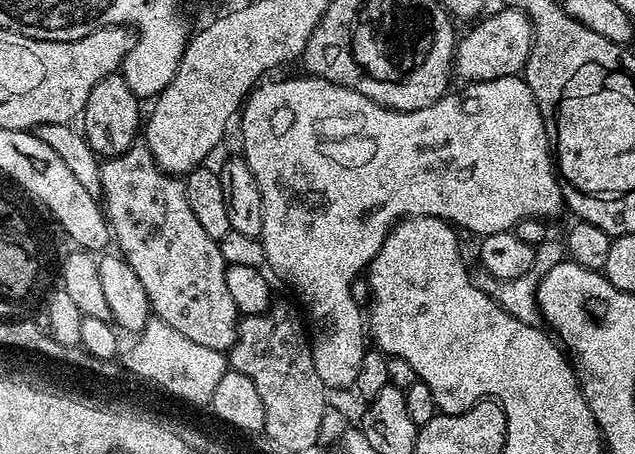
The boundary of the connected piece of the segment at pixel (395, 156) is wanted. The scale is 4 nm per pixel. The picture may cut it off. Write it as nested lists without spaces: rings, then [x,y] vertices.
[[[303,76],[304,78],[280,78],[277,82],[265,81],[257,85],[248,95],[239,115],[240,142],[244,145],[242,157],[250,164],[250,172],[254,172],[254,180],[258,180],[258,192],[262,196],[262,232],[260,243],[264,246],[264,261],[273,275],[277,274],[292,290],[300,293],[304,306],[308,309],[307,321],[310,323],[310,341],[314,356],[314,369],[318,371],[322,384],[329,391],[351,391],[358,380],[358,368],[362,365],[362,356],[366,349],[366,318],[362,306],[355,302],[351,295],[351,285],[367,271],[368,266],[378,256],[386,236],[393,226],[402,218],[418,216],[434,216],[443,222],[469,230],[475,236],[493,234],[503,230],[512,230],[522,218],[539,218],[552,220],[564,206],[564,198],[560,195],[560,184],[554,159],[548,144],[546,128],[542,120],[542,112],[532,98],[532,93],[523,77],[499,78],[485,82],[473,82],[465,85],[465,90],[449,92],[430,108],[417,110],[387,110],[374,100],[362,96],[362,92],[351,90],[348,86],[340,86],[330,80]]]

